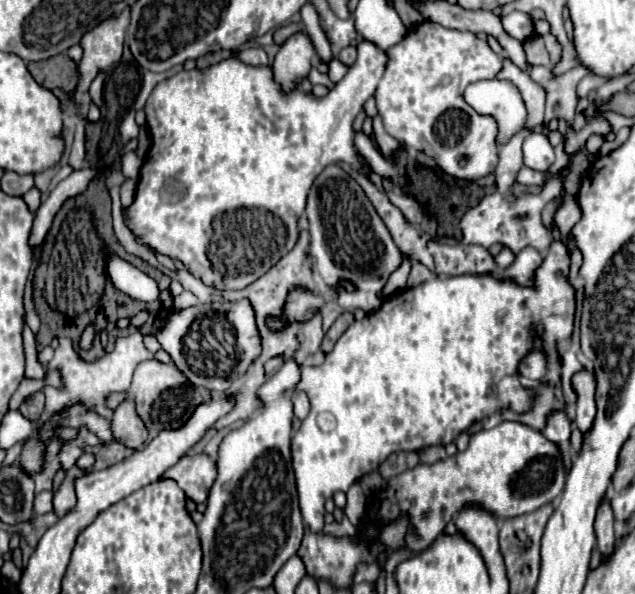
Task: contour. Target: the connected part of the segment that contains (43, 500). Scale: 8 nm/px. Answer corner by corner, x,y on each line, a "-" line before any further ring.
40,492
40,494
36,494
34,512
36,512
36,514
52,512
52,492

